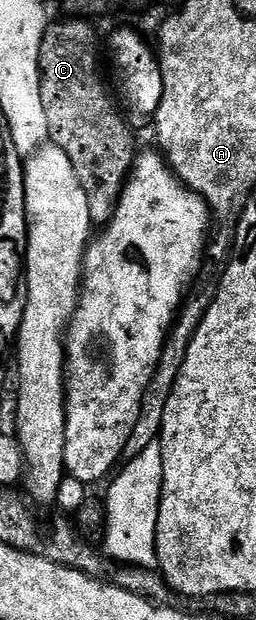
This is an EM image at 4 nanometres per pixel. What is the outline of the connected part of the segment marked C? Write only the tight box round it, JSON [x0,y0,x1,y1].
[41,20,135,223]

